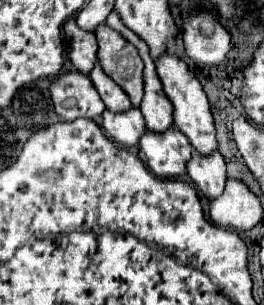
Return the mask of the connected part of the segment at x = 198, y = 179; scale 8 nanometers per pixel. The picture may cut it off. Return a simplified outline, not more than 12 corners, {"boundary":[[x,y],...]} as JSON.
{"boundary":[[193,153],[187,173],[207,199],[219,197],[227,181],[225,161]]}

